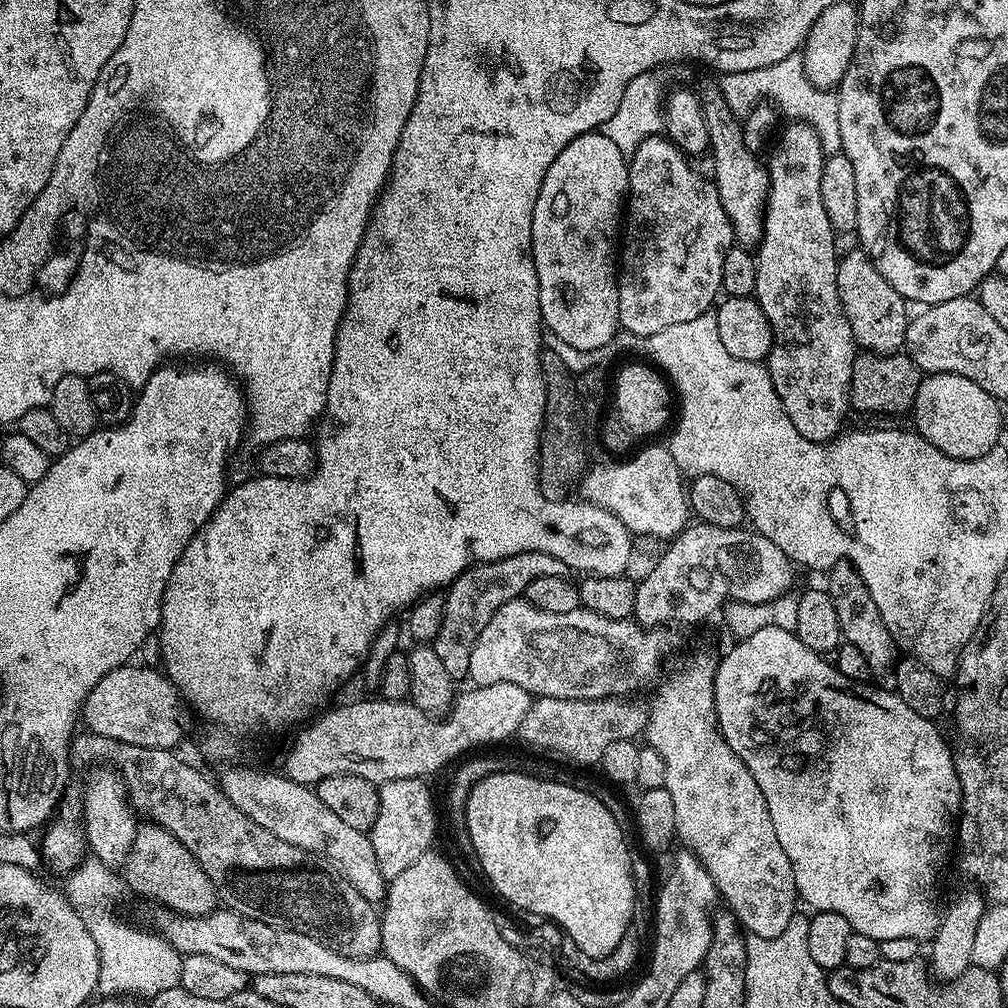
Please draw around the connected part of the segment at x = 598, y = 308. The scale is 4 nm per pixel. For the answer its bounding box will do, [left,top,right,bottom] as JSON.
[532,131,628,354]

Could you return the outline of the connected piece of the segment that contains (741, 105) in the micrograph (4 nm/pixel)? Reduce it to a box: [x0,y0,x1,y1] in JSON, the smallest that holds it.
[722,55,842,157]

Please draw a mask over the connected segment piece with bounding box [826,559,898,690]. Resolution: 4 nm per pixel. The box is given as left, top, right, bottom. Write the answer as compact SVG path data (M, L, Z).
M849 559L840 560L833 568L827 569L826 576L826 591L834 602L834 610L838 614L841 637L850 646L858 646L859 652L870 665L871 679L879 687L895 689L898 649L890 630L886 630L886 622L882 622L882 614L878 614L878 606L874 606L874 598L870 598L870 590L864 577L858 574L858 570Z

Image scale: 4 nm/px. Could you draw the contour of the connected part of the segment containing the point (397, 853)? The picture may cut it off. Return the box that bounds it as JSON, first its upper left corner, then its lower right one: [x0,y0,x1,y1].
[370,778,436,882]

